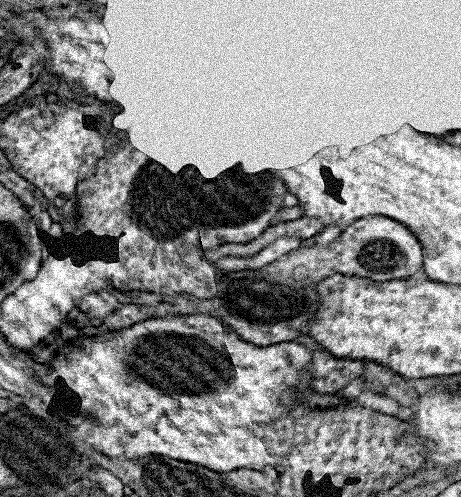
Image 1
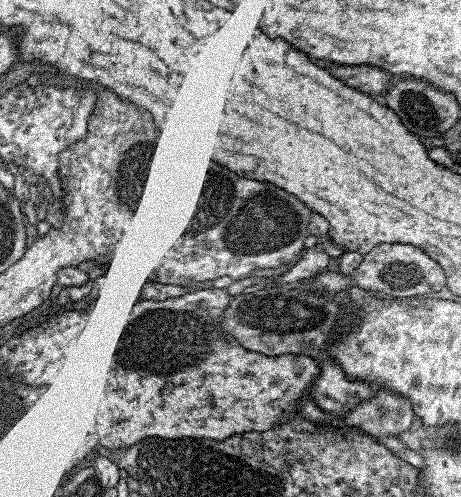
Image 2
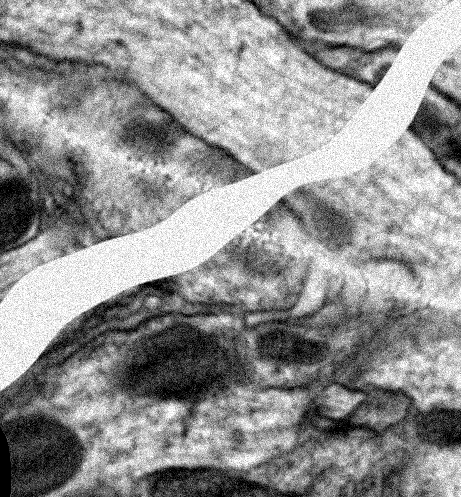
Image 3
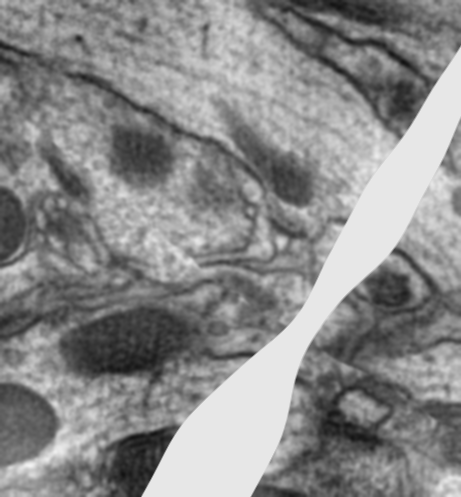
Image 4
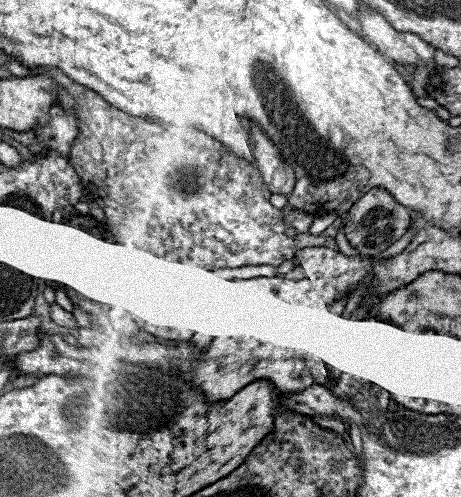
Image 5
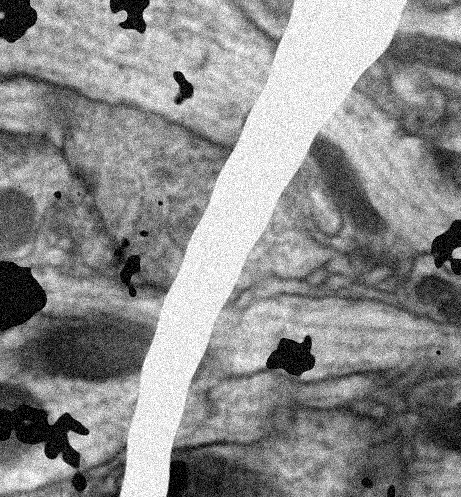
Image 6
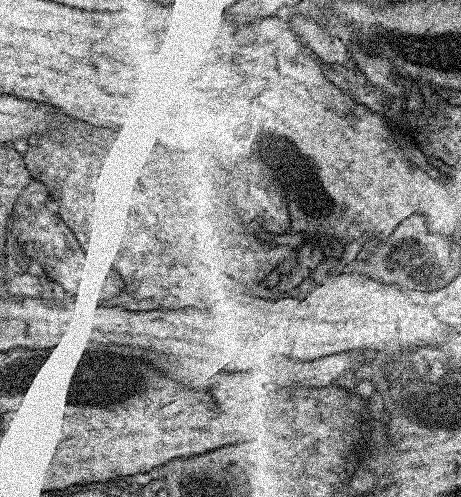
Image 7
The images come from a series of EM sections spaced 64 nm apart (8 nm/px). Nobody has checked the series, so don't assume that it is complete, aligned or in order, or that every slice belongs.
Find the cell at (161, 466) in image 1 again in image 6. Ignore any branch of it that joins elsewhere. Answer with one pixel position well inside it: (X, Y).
(300, 483)

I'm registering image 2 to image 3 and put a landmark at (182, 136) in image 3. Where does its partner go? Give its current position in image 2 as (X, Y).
(237, 180)

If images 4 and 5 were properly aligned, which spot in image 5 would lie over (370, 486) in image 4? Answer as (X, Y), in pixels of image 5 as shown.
(338, 482)

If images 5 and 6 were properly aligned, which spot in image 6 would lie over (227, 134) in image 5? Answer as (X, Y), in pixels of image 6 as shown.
(201, 127)

